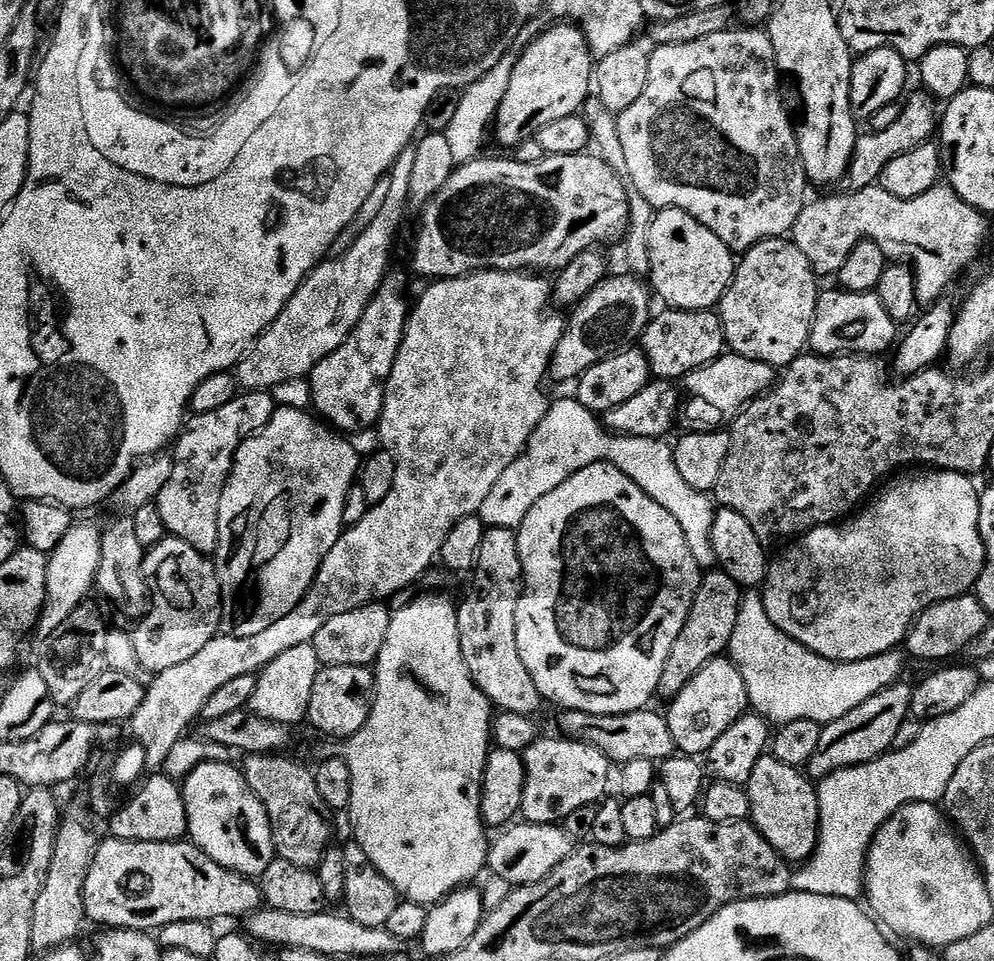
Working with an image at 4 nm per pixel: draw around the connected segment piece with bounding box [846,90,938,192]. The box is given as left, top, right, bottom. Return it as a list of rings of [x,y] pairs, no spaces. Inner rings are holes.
[[[917,90],[912,97],[907,97],[908,105],[905,103],[900,109],[898,122],[890,126],[890,130],[885,132],[869,131],[868,136],[861,135],[856,141],[856,149],[852,155],[852,164],[848,167],[846,177],[851,191],[857,192],[863,188],[873,187],[879,181],[882,170],[894,162],[901,154],[906,154],[906,150],[914,150],[918,146],[929,143],[938,132],[938,107],[937,101],[923,90]]]

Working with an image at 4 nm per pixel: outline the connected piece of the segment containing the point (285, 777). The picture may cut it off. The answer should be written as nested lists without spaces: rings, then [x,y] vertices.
[[[269,754],[266,756],[243,757],[242,771],[250,790],[264,803],[266,814],[270,818],[272,837],[276,855],[294,866],[313,870],[319,869],[320,863],[333,847],[332,824],[323,816],[325,805],[313,776],[313,769],[291,760],[288,754]]]

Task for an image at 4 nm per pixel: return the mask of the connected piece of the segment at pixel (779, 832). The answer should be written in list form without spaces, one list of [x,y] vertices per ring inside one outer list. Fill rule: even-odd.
[[[771,754],[758,758],[754,774],[746,785],[750,798],[750,820],[756,829],[793,866],[805,863],[814,854],[820,837],[820,793],[801,769],[778,762]]]

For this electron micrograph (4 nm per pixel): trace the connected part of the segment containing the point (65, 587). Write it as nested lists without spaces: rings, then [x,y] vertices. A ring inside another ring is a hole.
[[[90,522],[73,523],[69,533],[60,541],[55,550],[49,555],[47,566],[47,601],[36,622],[34,636],[42,641],[72,616],[73,612],[85,603],[88,594],[95,589],[98,562],[101,561],[101,538],[103,536],[100,526]]]

